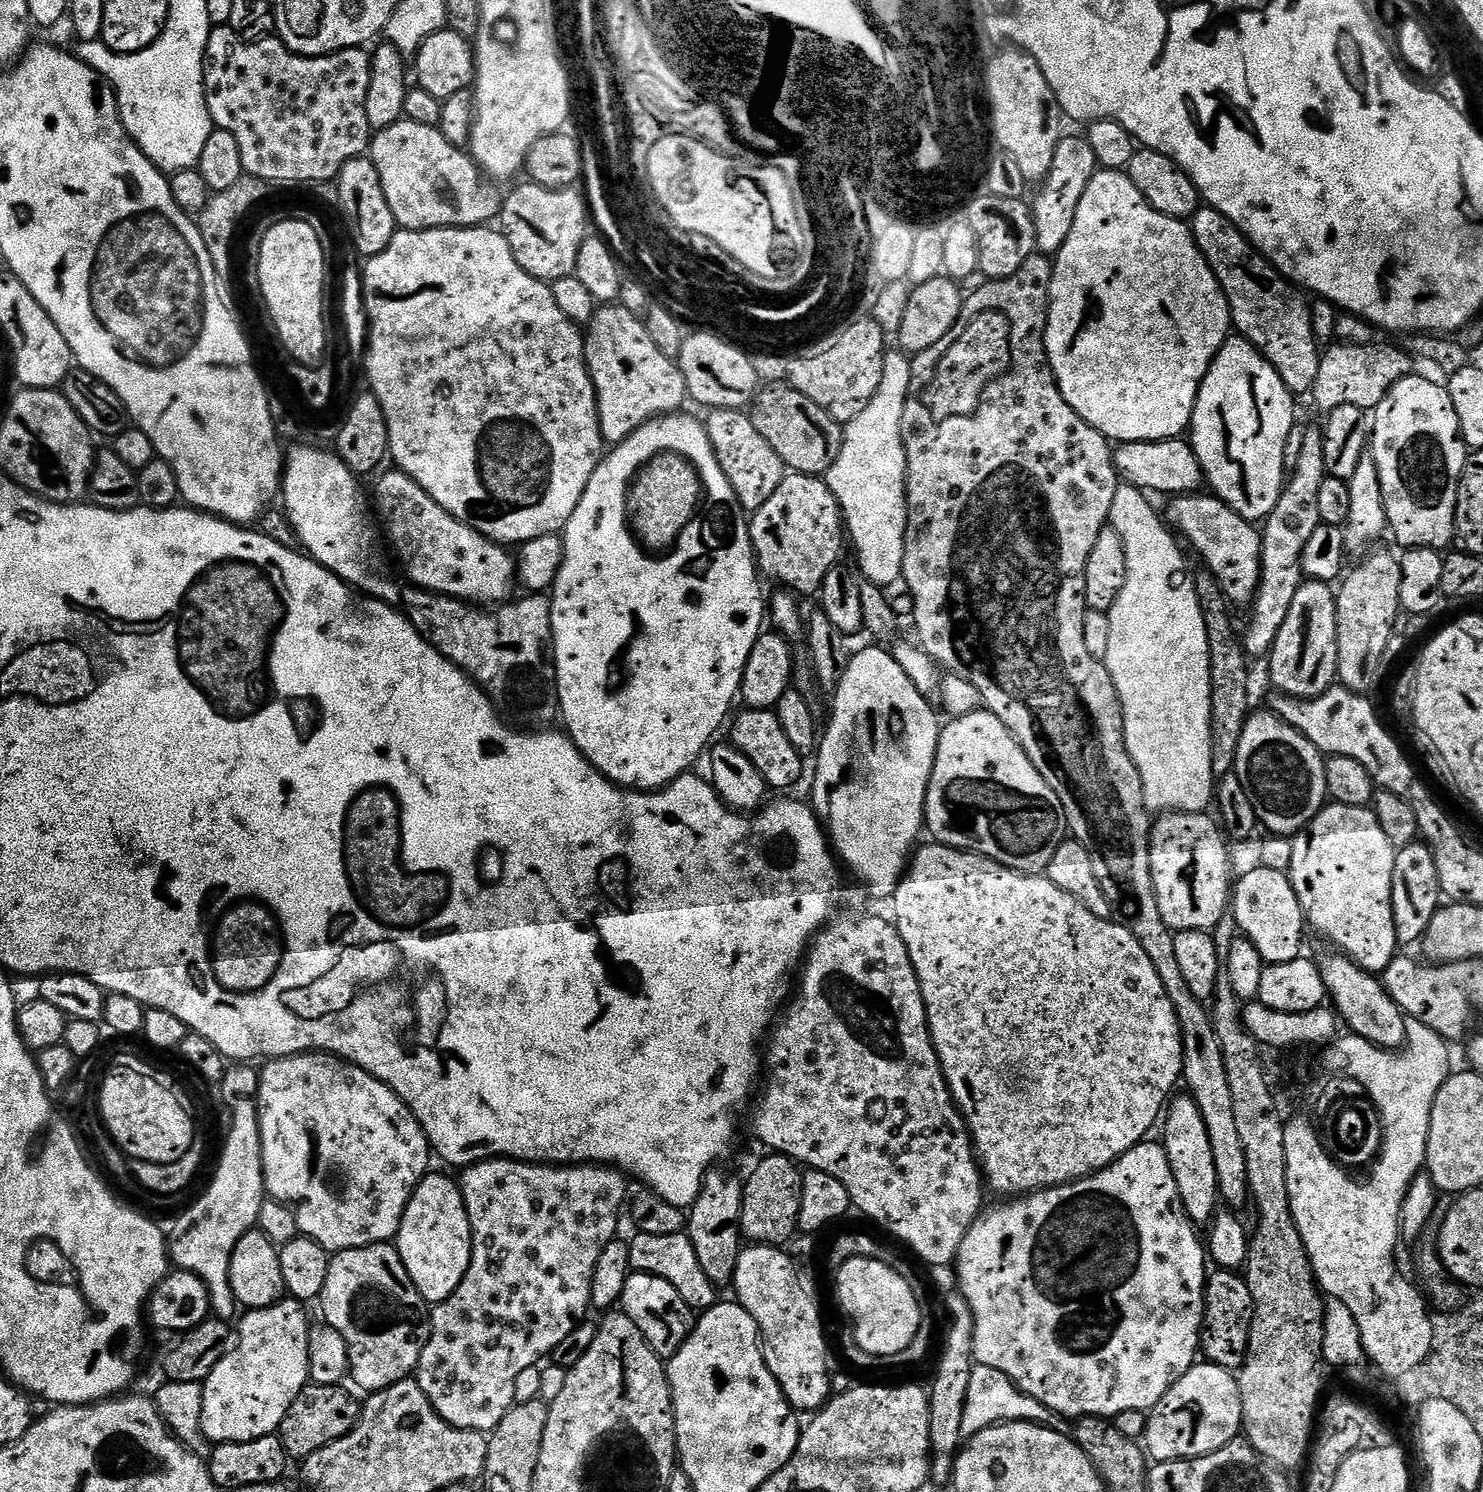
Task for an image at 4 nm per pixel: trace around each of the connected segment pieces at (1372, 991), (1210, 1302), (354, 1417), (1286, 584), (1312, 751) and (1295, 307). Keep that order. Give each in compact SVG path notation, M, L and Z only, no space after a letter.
M1328 950L1325 956L1315 957L1318 970L1322 974L1322 982L1328 991L1327 999L1337 1017L1353 1036L1366 1038L1379 1048L1399 1050L1404 1047L1406 1038L1406 1016L1400 1011L1383 983L1373 973L1364 971L1348 956L1339 950Z
M1216 1270L1207 1277L1204 1286L1204 1328L1200 1332L1200 1352L1209 1364L1229 1370L1244 1367L1250 1342L1250 1326L1256 1304L1250 1294L1247 1279L1236 1270Z
M309 1382L300 1391L298 1398L294 1398L294 1406L290 1406L290 1410L286 1410L286 1418L282 1418L278 1433L280 1441L284 1444L285 1452L293 1461L303 1462L310 1454L330 1446L330 1442L334 1442L338 1438L350 1434L350 1430L354 1430L354 1426L360 1421L362 1404L359 1399L356 1401L346 1389L347 1387L334 1384L314 1384Z
M1309 427L1302 438L1302 454L1299 455L1298 466L1287 477L1286 486L1280 492L1278 506L1274 506L1274 510L1262 524L1260 585L1256 599L1250 605L1252 617L1248 620L1248 629L1242 632L1244 651L1249 657L1264 658L1271 653L1278 638L1278 630L1282 630L1282 622L1286 622L1286 614L1290 614L1294 594L1298 594L1301 584L1305 583L1302 550L1306 550L1306 542L1310 542L1314 530L1318 530L1321 523L1318 494L1325 477L1324 434L1319 427Z
M1256 710L1241 732L1234 771L1250 797L1257 821L1263 827L1265 824L1269 833L1291 838L1318 815L1329 799L1324 762L1322 753L1275 712Z
M1207 206L1200 207L1191 219L1190 227L1198 250L1206 258L1210 270L1216 275L1226 294L1226 302L1230 306L1232 315L1232 328L1245 340L1251 342L1272 363L1282 382L1293 394L1311 393L1314 382L1318 378L1322 348L1314 338L1314 330L1310 322L1312 309L1309 301L1307 299L1304 301L1292 281L1284 279L1279 270L1248 241L1247 236L1218 210Z

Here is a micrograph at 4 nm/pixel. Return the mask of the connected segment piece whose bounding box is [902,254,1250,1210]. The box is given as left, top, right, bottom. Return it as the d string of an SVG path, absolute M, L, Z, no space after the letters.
M1033 254L1030 258L1026 258L1026 262L1022 262L1022 266L1014 274L1010 274L1010 278L1002 278L1001 280L988 280L984 282L981 288L976 288L972 293L967 293L964 296L964 305L968 307L968 310L982 310L982 308L994 308L996 314L1000 318L1004 318L1004 322L1012 322L1012 340L1014 340L1014 356L1010 360L1008 366L1014 366L1014 372L1008 376L1008 378L988 378L984 380L984 386L980 388L980 392L976 394L976 402L974 406L968 410L968 412L962 412L962 414L952 414L952 416L946 416L946 418L936 418L932 412L922 412L918 410L918 404L926 404L926 400L914 400L914 398L906 398L906 410L902 414L902 442L904 443L904 453L906 454L906 466L908 467L908 480L904 483L904 489L906 490L906 498L908 499L908 525L906 526L906 534L904 535L904 557L902 558L902 566L904 567L904 575L902 577L903 583L908 583L906 586L906 592L913 598L913 612L910 617L911 623L916 623L916 636L915 639L918 641L919 647L924 649L926 655L930 659L935 660L945 673L957 676L958 678L966 678L966 682L970 682L970 686L974 686L974 690L978 690L981 701L986 705L987 711L990 711L998 717L998 719L1006 725L1010 730L1012 737L1017 740L1022 746L1022 750L1030 758L1030 762L1034 762L1034 766L1038 770L1038 774L1042 774L1042 778L1046 778L1046 782L1050 786L1050 790L1054 790L1054 794L1058 794L1058 798L1062 802L1064 807L1064 813L1068 819L1068 830L1069 833L1081 844L1086 846L1086 854L1090 854L1090 862L1094 862L1094 878L1098 878L1098 882L1102 886L1102 890L1106 894L1108 903L1111 904L1113 913L1118 914L1119 923L1123 924L1124 927L1128 928L1133 934L1134 938L1138 938L1138 942L1142 942L1142 950L1146 950L1146 955L1150 958L1150 962L1154 962L1154 970L1158 970L1158 978L1162 978L1162 986L1166 986L1166 994L1170 998L1170 1002L1174 1006L1174 1014L1178 1018L1180 1023L1180 1037L1182 1038L1182 1058L1184 1059L1184 1071L1182 1073L1183 1083L1186 1085L1188 1083L1187 1091L1190 1093L1191 1098L1195 1101L1198 1106L1198 1110L1202 1110L1202 1118L1206 1121L1206 1134L1210 1134L1210 1150L1214 1154L1214 1170L1218 1170L1218 1190L1220 1191L1220 1200L1223 1201L1229 1209L1240 1210L1238 1208L1242 1207L1245 1203L1246 1205L1250 1200L1250 1193L1248 1191L1248 1175L1246 1174L1246 1150L1242 1146L1242 1138L1238 1134L1238 1125L1236 1125L1234 1119L1234 1102L1230 1099L1230 1078L1226 1078L1226 1062L1224 1061L1224 1051L1220 1048L1220 1043L1218 1042L1218 1034L1214 1030L1214 1022L1212 1021L1211 1011L1206 1007L1205 1001L1199 1000L1197 996L1190 992L1190 986L1186 984L1186 978L1182 976L1182 969L1178 966L1178 957L1174 954L1174 933L1171 928L1167 928L1164 925L1164 919L1162 914L1158 910L1158 898L1156 897L1156 891L1154 890L1154 878L1152 877L1152 871L1150 870L1150 846L1152 845L1152 825L1154 823L1153 817L1150 815L1150 809L1146 806L1146 798L1144 797L1144 783L1140 777L1140 772L1134 766L1134 762L1130 758L1128 753L1128 747L1124 741L1124 711L1120 705L1120 699L1118 698L1118 690L1114 686L1114 678L1110 678L1110 670L1108 665L1104 663L1103 660L1094 658L1094 654L1090 654L1090 650L1086 650L1086 642L1082 639L1082 622L1084 621L1084 613L1088 608L1088 603L1084 595L1086 594L1086 558L1090 558L1090 550L1094 550L1094 542L1098 542L1098 534L1102 534L1102 530L1109 523L1108 515L1110 510L1114 506L1114 494L1122 487L1122 481L1116 474L1116 458L1114 455L1113 445L1110 443L1107 436L1103 436L1100 431L1094 426L1090 426L1084 419L1076 413L1075 410L1070 407L1066 402L1066 398L1062 394L1062 390L1058 386L1056 381L1056 376L1052 373L1052 368L1048 365L1048 351L1044 345L1044 335L1046 334L1046 326L1048 325L1048 307L1052 301L1052 266L1053 261L1049 259L1047 255L1044 254Z

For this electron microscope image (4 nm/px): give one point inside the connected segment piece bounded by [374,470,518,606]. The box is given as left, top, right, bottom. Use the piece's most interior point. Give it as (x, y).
(440, 554)

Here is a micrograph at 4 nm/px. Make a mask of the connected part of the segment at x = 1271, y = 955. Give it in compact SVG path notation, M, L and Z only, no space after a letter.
M1253 866L1241 880L1239 877L1235 881L1230 916L1236 919L1239 931L1255 946L1265 965L1301 959L1300 947L1304 944L1306 921L1298 894L1294 894L1294 886L1288 881L1287 872Z

